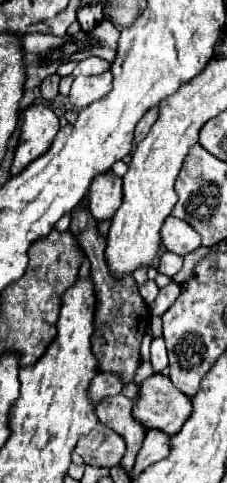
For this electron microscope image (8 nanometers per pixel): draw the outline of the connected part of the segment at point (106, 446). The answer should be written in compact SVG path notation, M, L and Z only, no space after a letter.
M99 423L89 435L79 439L75 451L83 457L85 465L113 467L121 461L125 449L121 445L121 437Z

